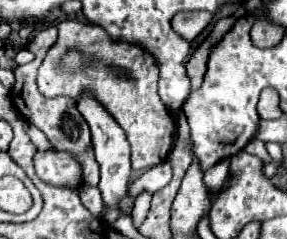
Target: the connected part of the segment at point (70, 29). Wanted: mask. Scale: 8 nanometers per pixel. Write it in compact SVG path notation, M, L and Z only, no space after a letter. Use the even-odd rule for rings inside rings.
M63 20L59 22L59 38L55 46L47 52L47 58L39 68L37 86L39 86L39 92L47 98L55 98L59 94L77 98L85 90L93 92L95 98L111 112L111 116L125 130L125 136L131 144L133 170L141 172L165 162L175 144L175 132L177 132L175 118L171 116L169 108L161 102L157 94L157 80L159 80L159 68L155 64L155 58L149 52L143 52L139 46L133 46L127 42L113 42L99 26L81 24L75 20ZM67 50L81 50L81 54L91 54L91 64L95 68L89 66L79 74L59 72L59 60ZM113 66L117 68L121 66L129 70L127 78L113 74L113 70L109 70Z

